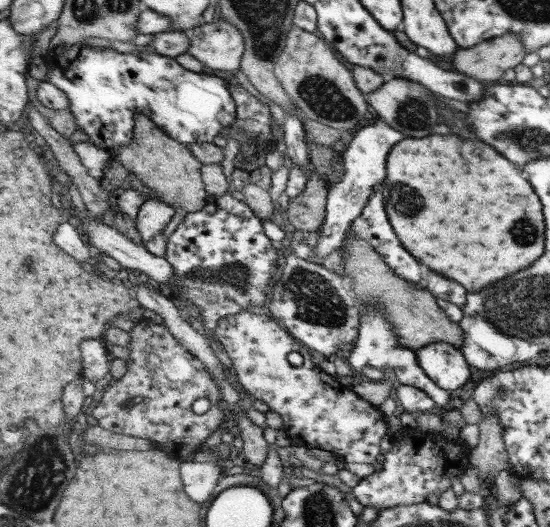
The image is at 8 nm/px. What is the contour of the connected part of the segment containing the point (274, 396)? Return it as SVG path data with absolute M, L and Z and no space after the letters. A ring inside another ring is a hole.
M244 311L224 316L216 333L233 361L243 388L281 416L283 429L294 444L304 445L310 450L320 447L326 451L334 451L345 463L373 464L380 459L380 455L383 455L382 441L386 435L393 434L393 428L388 426L389 417L386 413L383 413L379 406L362 398L354 391L353 386L346 387L337 375L328 375L326 371L317 367L314 363L313 350L297 340L278 319L270 315L260 313L252 315ZM294 351L298 351L305 358L303 366L296 367L290 363L288 357Z

